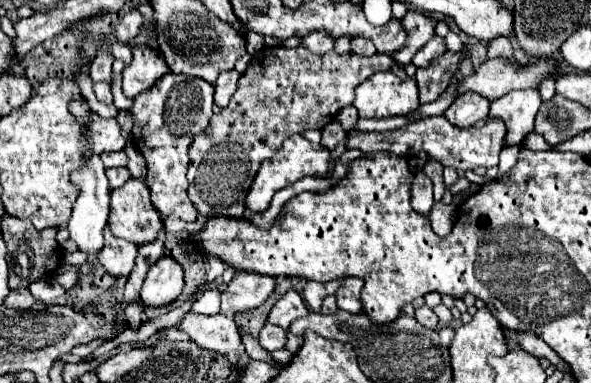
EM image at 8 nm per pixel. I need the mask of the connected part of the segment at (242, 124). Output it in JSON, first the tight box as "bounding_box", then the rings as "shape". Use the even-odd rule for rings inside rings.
{"bounding_box":[190,46,404,216],"shape":[[[274,46],[252,56],[246,72],[238,80],[238,90],[220,114],[212,116],[206,130],[224,130],[224,158],[210,162],[208,154],[192,154],[190,172],[196,170],[196,208],[208,216],[244,216],[246,192],[262,160],[272,158],[282,142],[304,130],[322,130],[334,116],[352,104],[354,88],[374,72],[388,72],[392,66],[404,68],[392,56],[374,54],[370,58],[352,52],[312,54],[298,46],[292,50]],[[198,192],[204,198],[198,198]]]}

